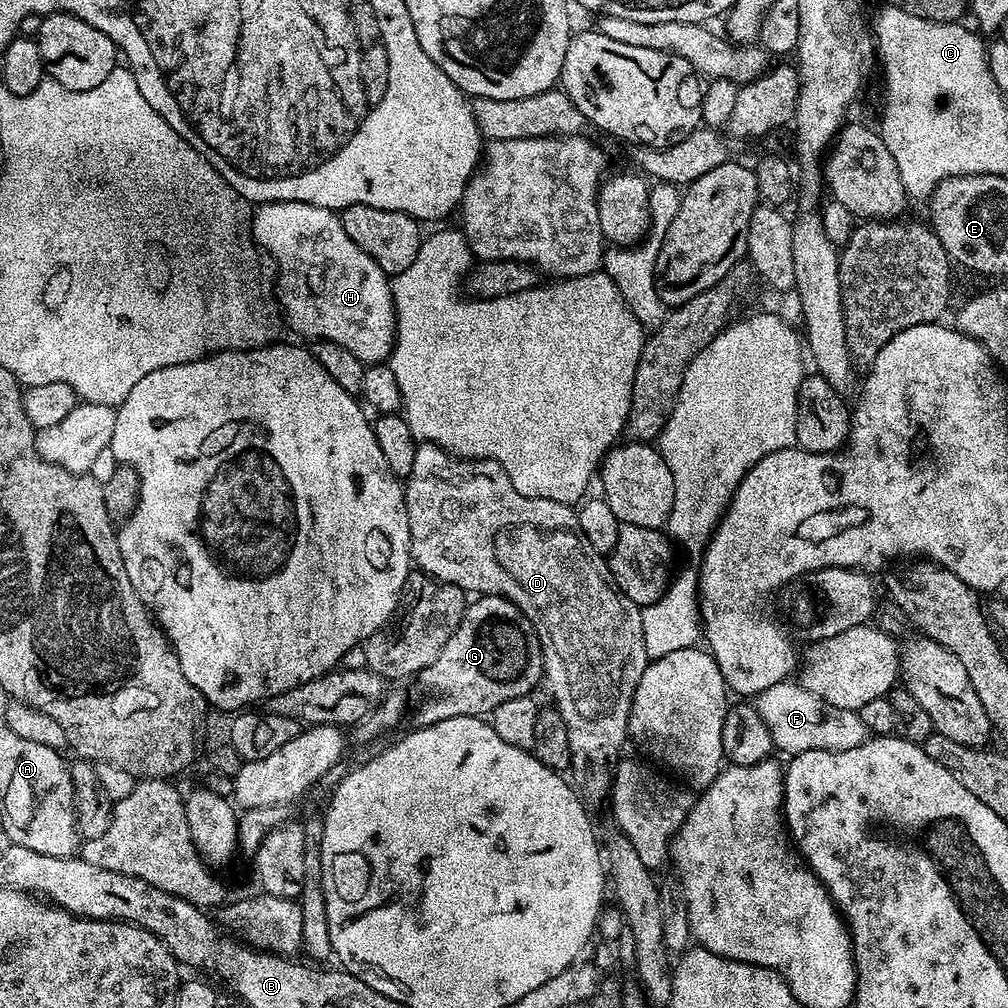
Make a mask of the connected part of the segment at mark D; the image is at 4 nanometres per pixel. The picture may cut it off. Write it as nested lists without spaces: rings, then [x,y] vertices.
[[[421,443],[414,454],[414,466],[406,478],[404,484],[404,501],[406,502],[406,514],[410,522],[410,542],[412,543],[412,559],[415,567],[424,575],[432,577],[433,580],[441,580],[444,584],[453,584],[464,589],[468,594],[483,594],[486,596],[501,596],[514,606],[518,606],[520,613],[524,615],[536,632],[536,637],[540,643],[540,649],[544,655],[544,680],[546,688],[552,691],[551,703],[557,712],[562,714],[562,718],[568,727],[568,737],[570,738],[570,750],[572,751],[572,768],[580,771],[577,774],[575,783],[578,785],[578,792],[585,801],[600,800],[609,795],[612,783],[612,772],[604,767],[615,761],[621,755],[620,747],[628,740],[628,715],[630,706],[634,698],[634,690],[650,663],[646,654],[646,646],[642,642],[642,618],[640,608],[626,594],[622,594],[620,589],[612,580],[612,574],[608,571],[608,561],[601,553],[586,542],[586,538],[580,529],[580,517],[567,504],[550,502],[546,498],[526,498],[514,490],[514,482],[506,474],[502,466],[493,460],[462,460],[459,456],[452,456],[448,452],[443,452],[436,444]]]

